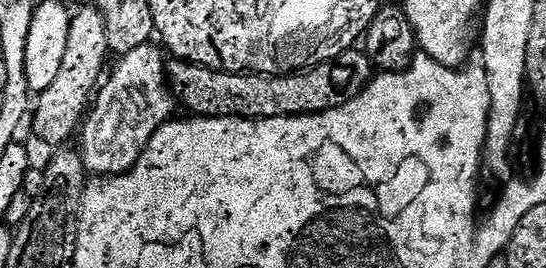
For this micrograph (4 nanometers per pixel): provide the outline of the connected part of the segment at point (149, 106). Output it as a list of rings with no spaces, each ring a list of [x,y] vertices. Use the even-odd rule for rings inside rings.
[[[148,43],[123,55],[117,61],[119,63],[112,76],[110,74],[99,89],[93,108],[104,122],[94,126],[94,118],[88,114],[85,120],[90,126],[82,126],[80,132],[80,146],[89,173],[109,178],[135,169],[156,131],[173,117],[172,112],[178,102],[170,87],[168,74],[160,74],[160,68],[168,66],[160,66],[166,56],[157,46]]]

